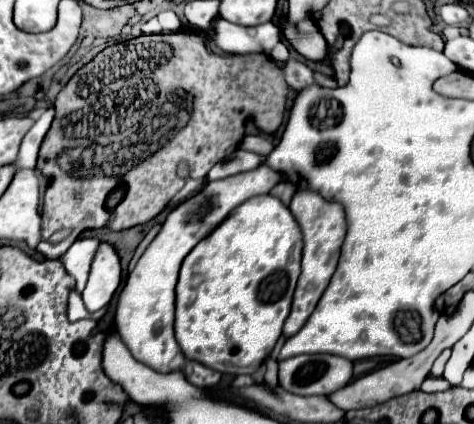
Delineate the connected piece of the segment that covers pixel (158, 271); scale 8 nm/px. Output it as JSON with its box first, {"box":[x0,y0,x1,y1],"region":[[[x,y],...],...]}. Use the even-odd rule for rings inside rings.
{"box":[114,164,282,374],"region":[[[262,164],[250,172],[242,172],[236,176],[228,176],[224,180],[206,182],[194,196],[186,198],[178,206],[174,206],[164,222],[156,238],[150,242],[142,258],[138,260],[134,272],[128,274],[126,284],[116,302],[114,326],[120,334],[122,342],[130,350],[130,354],[142,364],[150,366],[154,372],[170,374],[174,372],[172,360],[180,354],[180,346],[174,338],[174,288],[178,282],[178,272],[182,260],[190,254],[190,250],[216,230],[220,222],[242,202],[252,196],[268,194],[282,176],[274,172],[270,166]]]}

